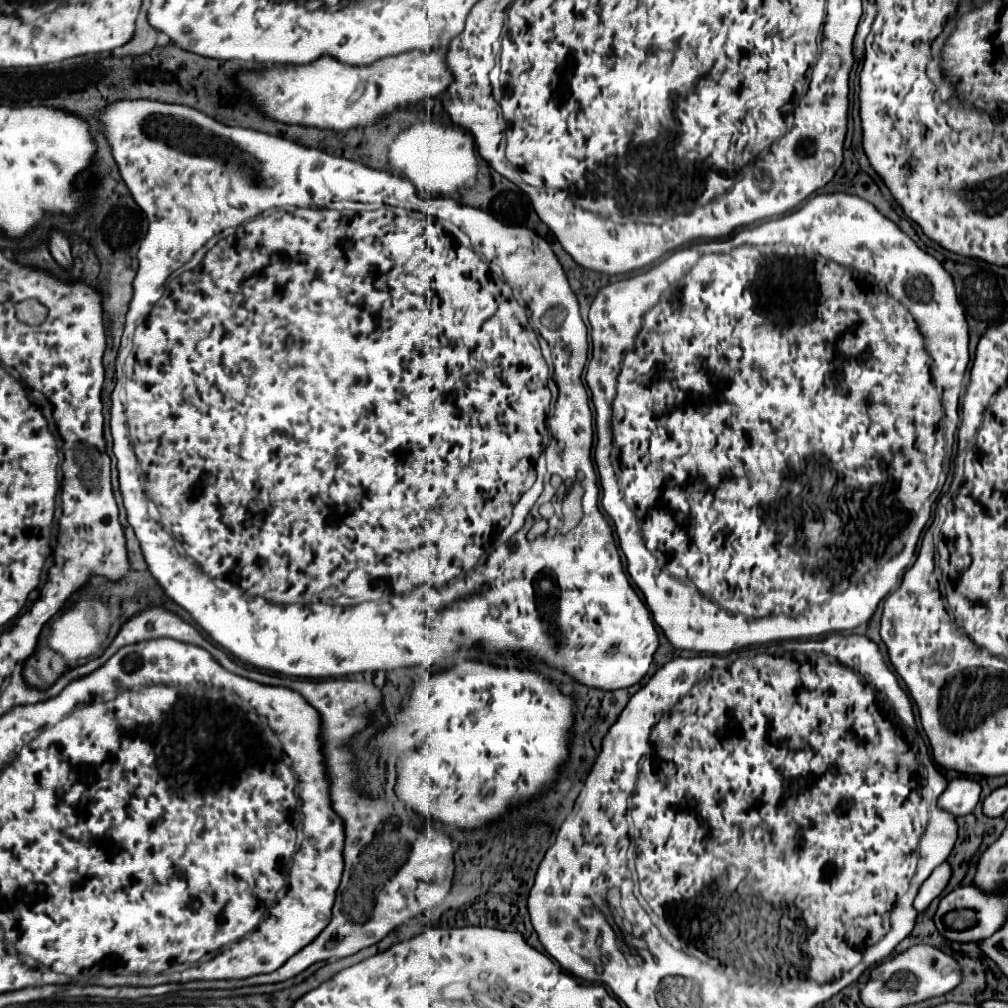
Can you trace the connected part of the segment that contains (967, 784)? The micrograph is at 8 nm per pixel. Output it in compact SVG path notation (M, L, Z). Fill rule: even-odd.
M958 776L948 784L944 794L938 798L938 806L942 810L948 810L950 814L966 816L980 802L980 792L982 792L982 786L976 780Z

